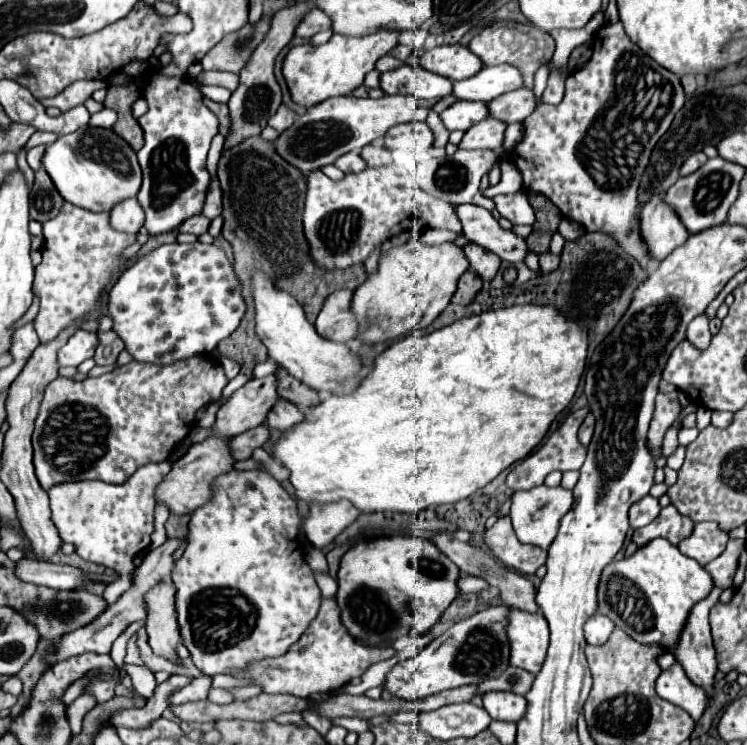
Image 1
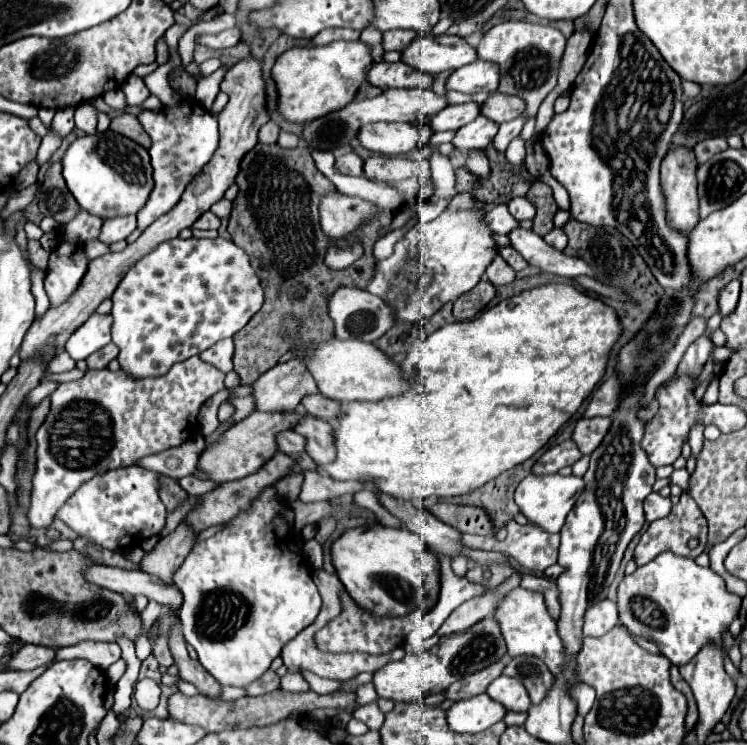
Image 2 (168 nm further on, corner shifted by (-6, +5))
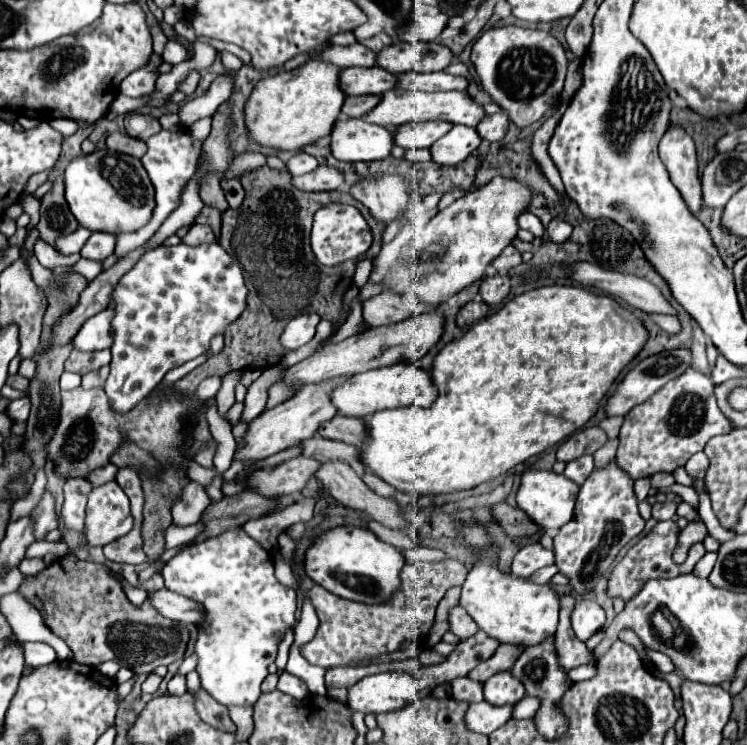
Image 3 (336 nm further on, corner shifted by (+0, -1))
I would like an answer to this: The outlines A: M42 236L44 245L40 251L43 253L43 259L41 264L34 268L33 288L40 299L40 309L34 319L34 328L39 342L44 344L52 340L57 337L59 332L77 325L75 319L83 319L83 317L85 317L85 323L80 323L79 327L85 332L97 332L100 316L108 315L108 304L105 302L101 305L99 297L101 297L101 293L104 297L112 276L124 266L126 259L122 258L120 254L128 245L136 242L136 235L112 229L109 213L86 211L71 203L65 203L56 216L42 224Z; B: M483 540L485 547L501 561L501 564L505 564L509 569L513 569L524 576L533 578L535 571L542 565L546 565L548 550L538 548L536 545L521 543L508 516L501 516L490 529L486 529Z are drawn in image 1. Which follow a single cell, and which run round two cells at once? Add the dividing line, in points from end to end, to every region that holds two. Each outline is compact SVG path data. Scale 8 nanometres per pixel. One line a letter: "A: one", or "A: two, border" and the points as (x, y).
A: one
B: one

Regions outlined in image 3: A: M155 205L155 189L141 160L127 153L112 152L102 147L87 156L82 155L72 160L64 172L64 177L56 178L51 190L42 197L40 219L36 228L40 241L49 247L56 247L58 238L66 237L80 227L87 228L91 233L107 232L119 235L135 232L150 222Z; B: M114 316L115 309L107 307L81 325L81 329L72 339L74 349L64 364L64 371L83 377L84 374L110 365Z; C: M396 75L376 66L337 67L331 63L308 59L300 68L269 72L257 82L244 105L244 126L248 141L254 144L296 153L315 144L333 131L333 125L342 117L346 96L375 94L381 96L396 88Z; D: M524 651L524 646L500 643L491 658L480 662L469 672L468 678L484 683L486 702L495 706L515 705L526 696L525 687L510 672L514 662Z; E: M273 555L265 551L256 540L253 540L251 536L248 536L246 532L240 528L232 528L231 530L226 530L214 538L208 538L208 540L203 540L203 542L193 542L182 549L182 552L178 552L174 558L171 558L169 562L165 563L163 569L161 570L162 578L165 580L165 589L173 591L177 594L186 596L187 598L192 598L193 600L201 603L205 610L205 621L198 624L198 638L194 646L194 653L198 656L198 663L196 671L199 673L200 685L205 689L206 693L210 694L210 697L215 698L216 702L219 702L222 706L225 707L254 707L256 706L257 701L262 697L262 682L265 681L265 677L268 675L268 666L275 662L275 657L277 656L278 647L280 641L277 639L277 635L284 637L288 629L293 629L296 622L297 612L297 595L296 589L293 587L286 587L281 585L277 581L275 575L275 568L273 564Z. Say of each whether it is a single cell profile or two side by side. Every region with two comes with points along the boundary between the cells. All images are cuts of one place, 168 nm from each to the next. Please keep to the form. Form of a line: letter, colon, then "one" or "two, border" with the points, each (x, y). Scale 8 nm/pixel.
A: two, border (64, 177), (65, 199), (72, 215), (80, 226)
B: two, border (74, 349), (77, 348), (85, 351), (109, 349)
C: two, border (339, 68), (337, 85), (346, 95)
D: two, border (509, 670), (496, 671), (483, 682)
E: one

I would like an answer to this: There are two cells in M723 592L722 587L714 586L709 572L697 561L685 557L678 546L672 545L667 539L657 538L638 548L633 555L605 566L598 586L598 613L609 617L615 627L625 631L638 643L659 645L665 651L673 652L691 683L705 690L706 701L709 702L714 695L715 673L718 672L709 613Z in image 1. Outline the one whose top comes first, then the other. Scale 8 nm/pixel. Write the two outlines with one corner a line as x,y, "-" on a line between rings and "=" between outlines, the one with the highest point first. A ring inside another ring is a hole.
657,538
638,548
633,555
605,566
598,586
598,613
609,617
615,627
625,631
638,643
659,645
665,651
674,652
693,606
708,597
713,588
713,578
705,568
690,557
685,557
678,546
667,539
=
714,586
710,595
693,606
689,614
687,626
674,648
675,660
683,666
683,670
693,685
705,690
706,701
711,701
714,695
715,673
718,672
718,663
716,659
716,650
712,641
710,630
709,613
710,609
720,600
721,593
724,592
722,587

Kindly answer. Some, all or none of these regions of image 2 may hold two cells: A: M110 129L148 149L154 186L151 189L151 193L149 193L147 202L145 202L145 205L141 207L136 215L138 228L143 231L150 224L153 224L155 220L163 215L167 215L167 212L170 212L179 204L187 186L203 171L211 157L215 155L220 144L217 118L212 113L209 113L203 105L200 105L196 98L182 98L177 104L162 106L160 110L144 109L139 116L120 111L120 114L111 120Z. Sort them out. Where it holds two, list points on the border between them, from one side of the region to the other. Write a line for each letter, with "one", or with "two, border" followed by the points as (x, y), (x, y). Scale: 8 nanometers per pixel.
A: two, border (138, 116), (138, 121), (150, 138), (149, 148)

